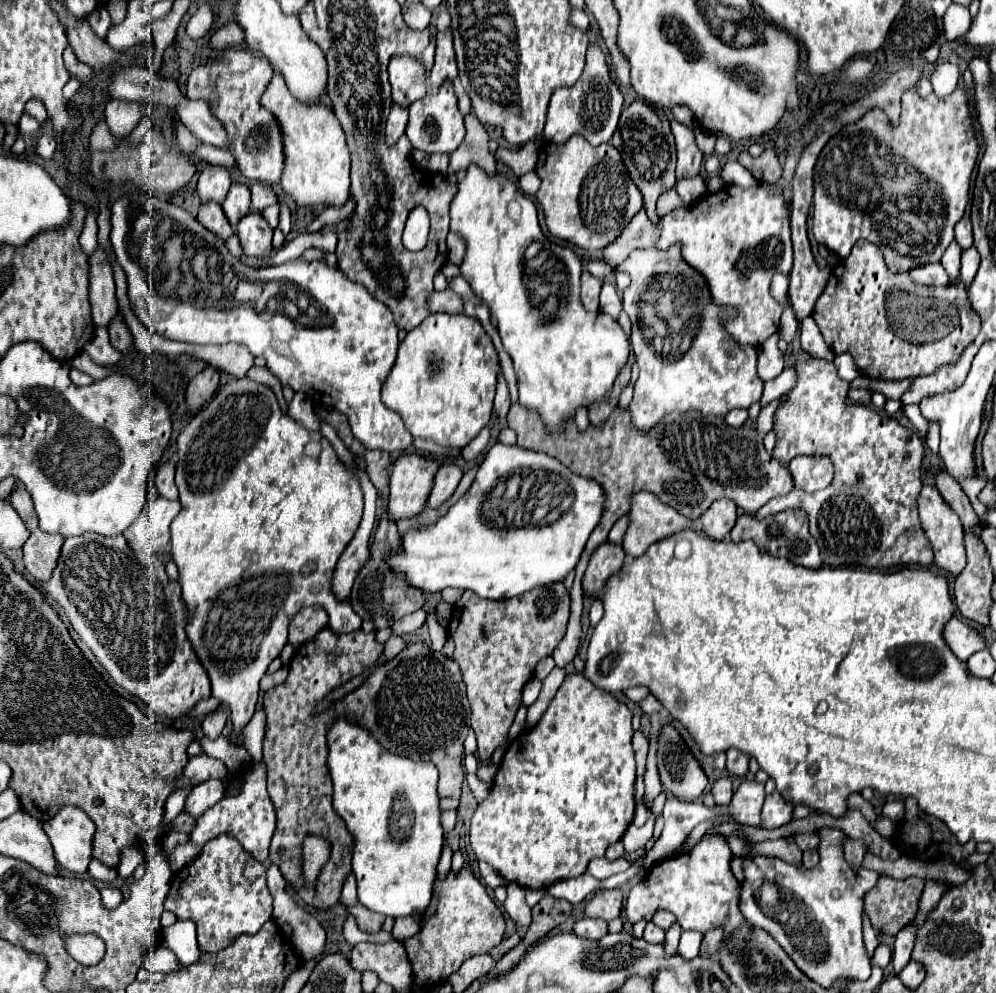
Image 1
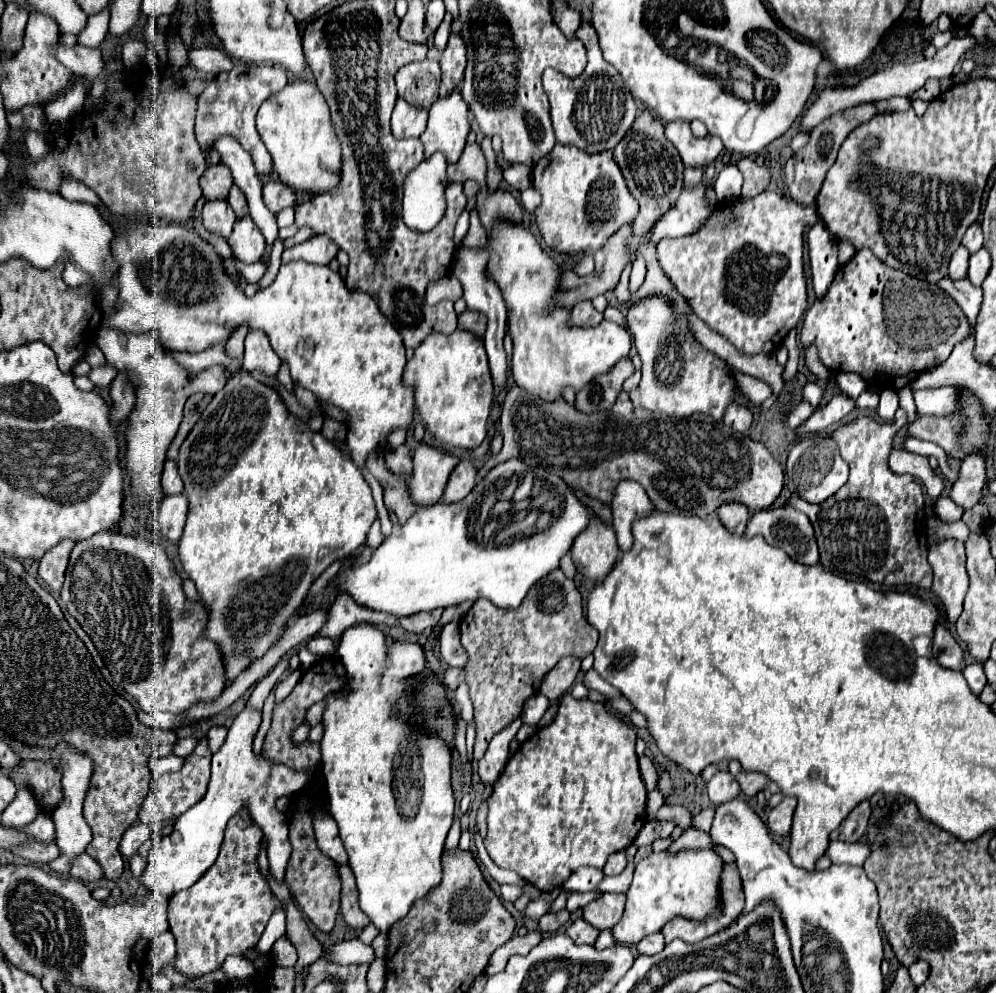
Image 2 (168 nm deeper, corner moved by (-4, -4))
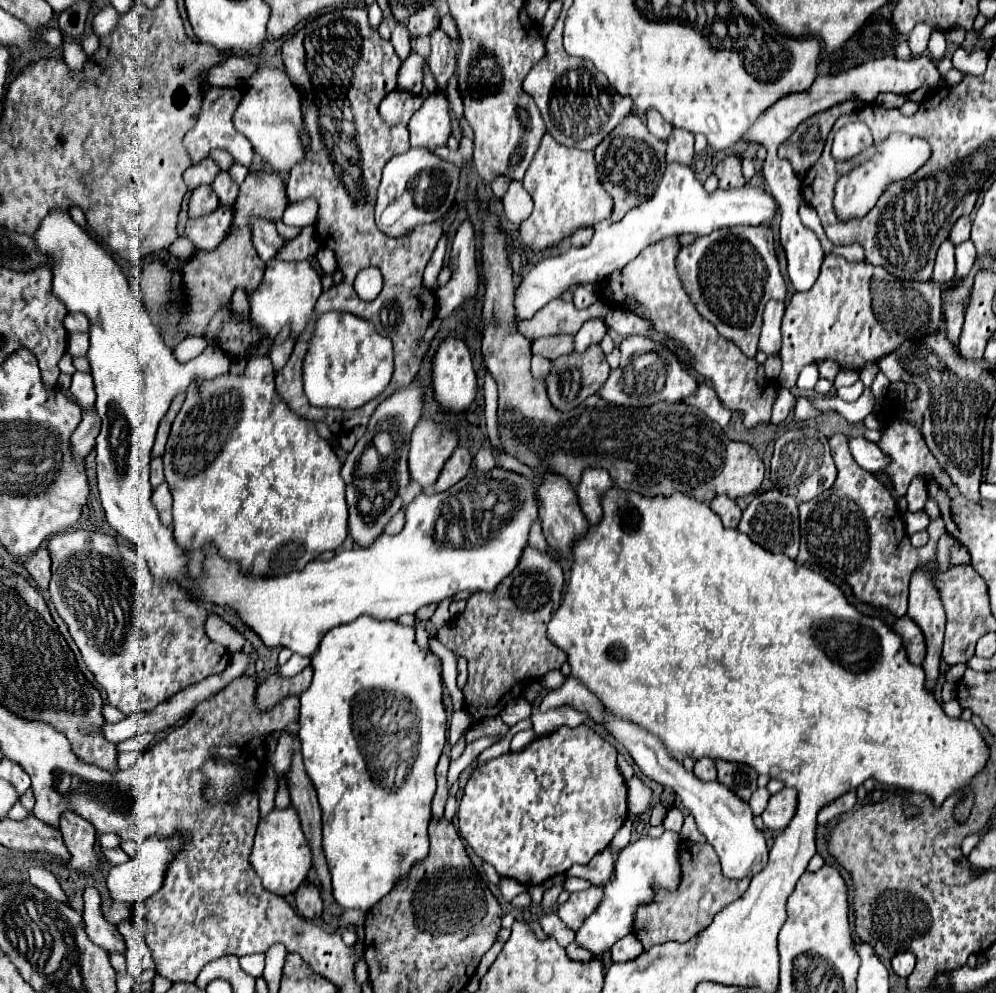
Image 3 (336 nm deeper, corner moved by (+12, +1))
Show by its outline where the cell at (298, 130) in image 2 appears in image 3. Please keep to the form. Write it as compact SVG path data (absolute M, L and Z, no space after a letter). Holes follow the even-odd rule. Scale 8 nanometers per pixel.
M262 67L246 81L242 101L232 117L236 131L240 131L252 143L254 151L262 155L262 159L278 173L290 171L296 163L300 163L304 159L306 147L310 145L300 105L302 95L286 71Z

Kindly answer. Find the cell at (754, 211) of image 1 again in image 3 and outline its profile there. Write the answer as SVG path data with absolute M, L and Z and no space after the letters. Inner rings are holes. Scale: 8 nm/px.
M736 225L736 227L724 227L720 231L712 231L712 235L698 237L692 245L682 247L678 261L676 261L682 285L690 299L694 301L696 309L704 319L708 319L716 331L736 343L746 357L754 357L758 349L758 337L760 337L760 327L762 327L762 311L764 305L770 299L784 301L786 297L786 285L780 275L780 265L774 253L774 239L772 239L772 229L766 225Z

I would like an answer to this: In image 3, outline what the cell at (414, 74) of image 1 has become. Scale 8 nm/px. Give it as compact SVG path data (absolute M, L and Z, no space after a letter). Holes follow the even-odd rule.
M410 53L408 59L402 63L398 73L398 89L404 89L412 95L422 93L422 81L424 81L424 57L418 53Z

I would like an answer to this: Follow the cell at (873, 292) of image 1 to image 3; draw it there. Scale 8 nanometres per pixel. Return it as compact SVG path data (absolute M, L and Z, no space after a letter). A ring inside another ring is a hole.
M826 255L822 271L814 287L806 293L796 293L786 307L782 319L782 373L778 377L780 385L790 389L804 365L818 363L820 359L834 359L842 369L862 369L868 361L878 361L886 353L892 353L906 339L924 337L944 325L940 315L940 287L934 283L900 281L892 277L886 269L874 267L870 263L850 263L840 255Z

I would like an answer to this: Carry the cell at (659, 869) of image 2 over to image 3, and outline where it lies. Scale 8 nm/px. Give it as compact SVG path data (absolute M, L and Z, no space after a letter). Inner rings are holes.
M666 831L662 837L652 839L648 835L640 837L636 843L630 843L622 849L614 869L614 881L602 887L604 897L600 907L584 921L584 925L576 931L576 945L588 949L594 957L608 953L610 947L622 939L624 935L632 933L632 917L636 907L646 901L652 901L652 885L660 885L664 889L676 889L680 883L680 865L678 865L678 845L680 835Z

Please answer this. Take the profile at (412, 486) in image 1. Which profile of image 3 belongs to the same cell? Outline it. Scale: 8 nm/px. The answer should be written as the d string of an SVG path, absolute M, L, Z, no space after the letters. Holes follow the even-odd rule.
M420 419L412 433L410 443L410 477L420 483L420 487L430 487L436 483L446 459L458 445L456 429L444 429L432 419Z

